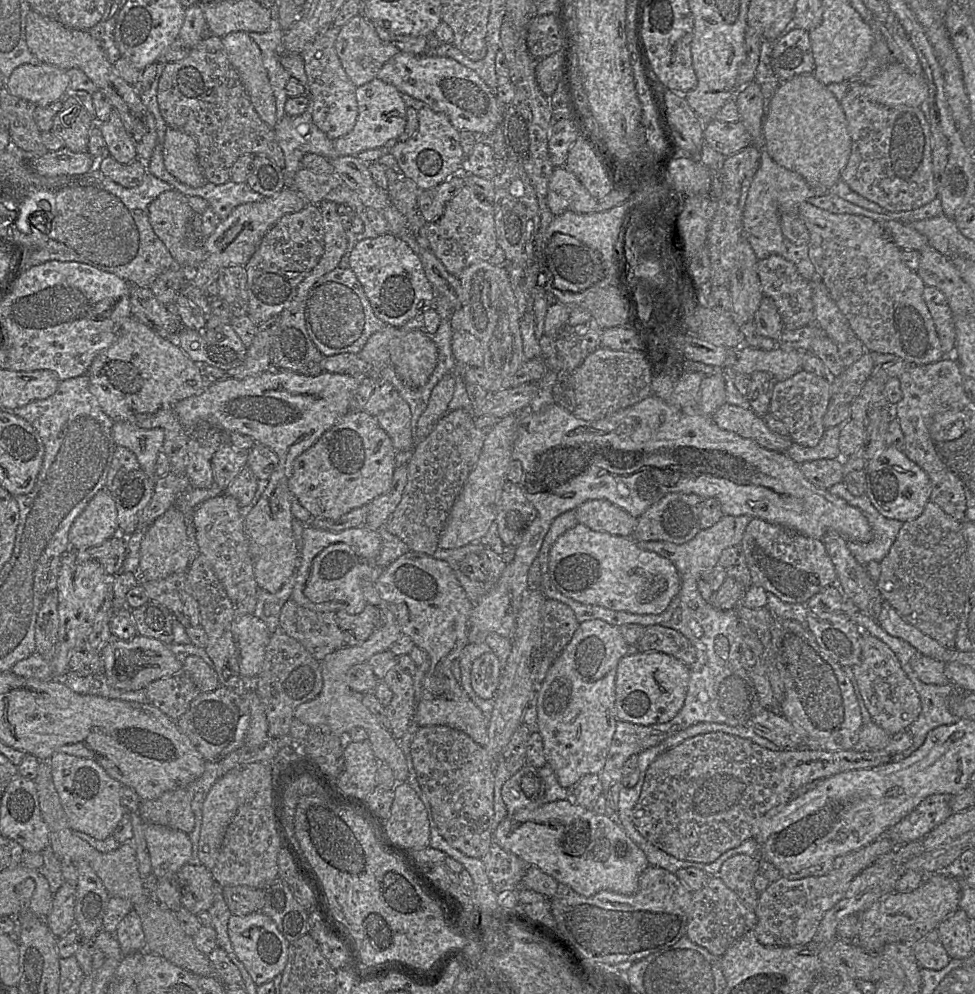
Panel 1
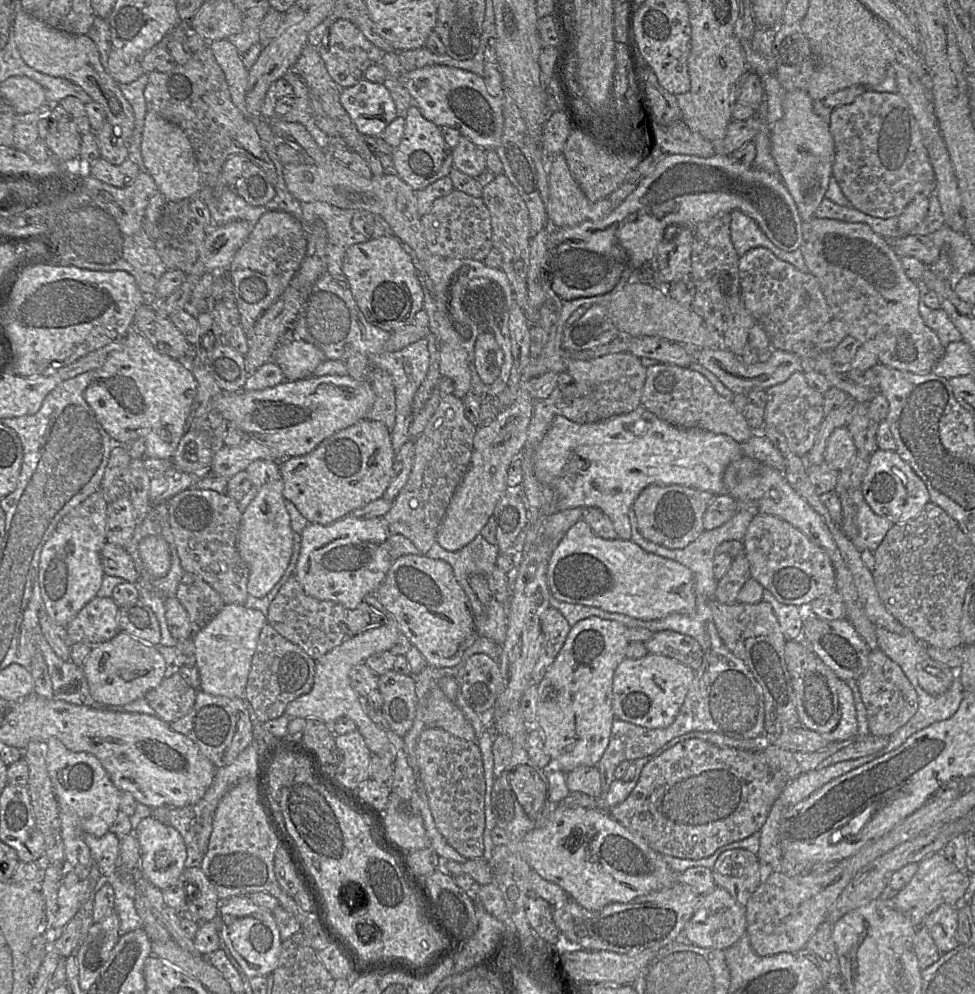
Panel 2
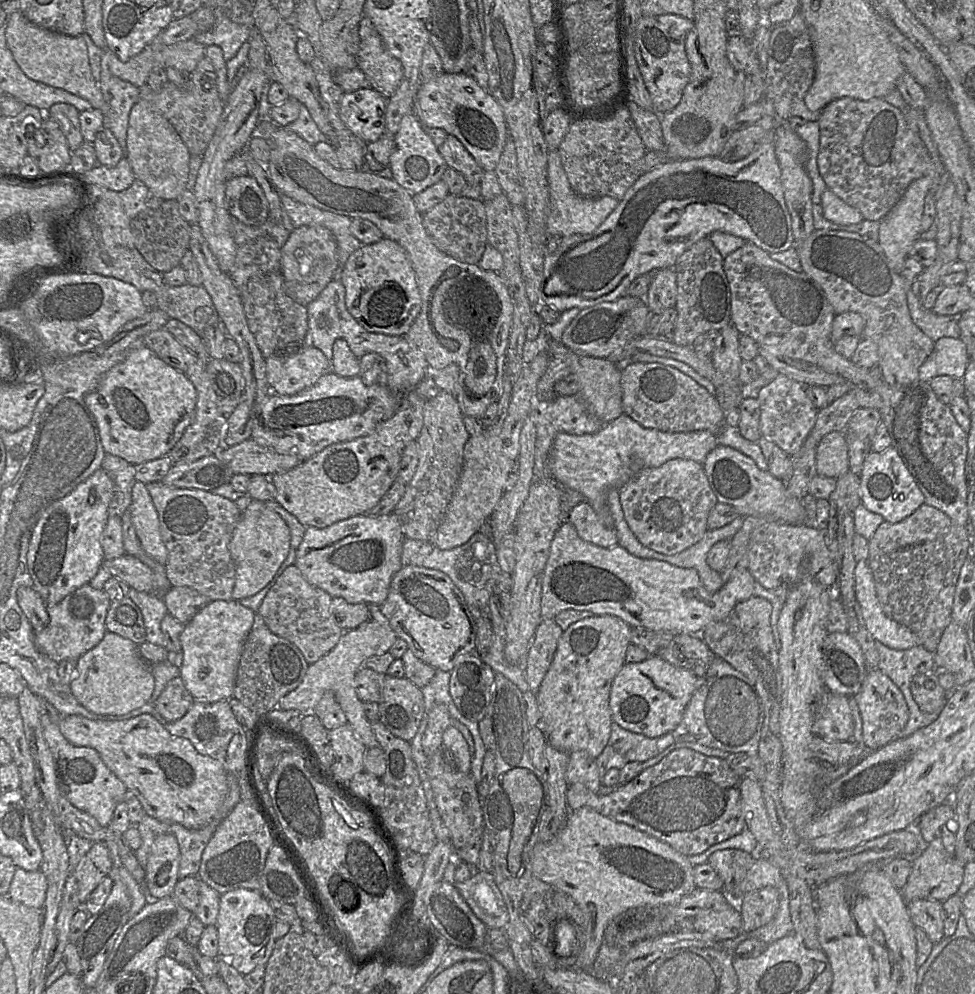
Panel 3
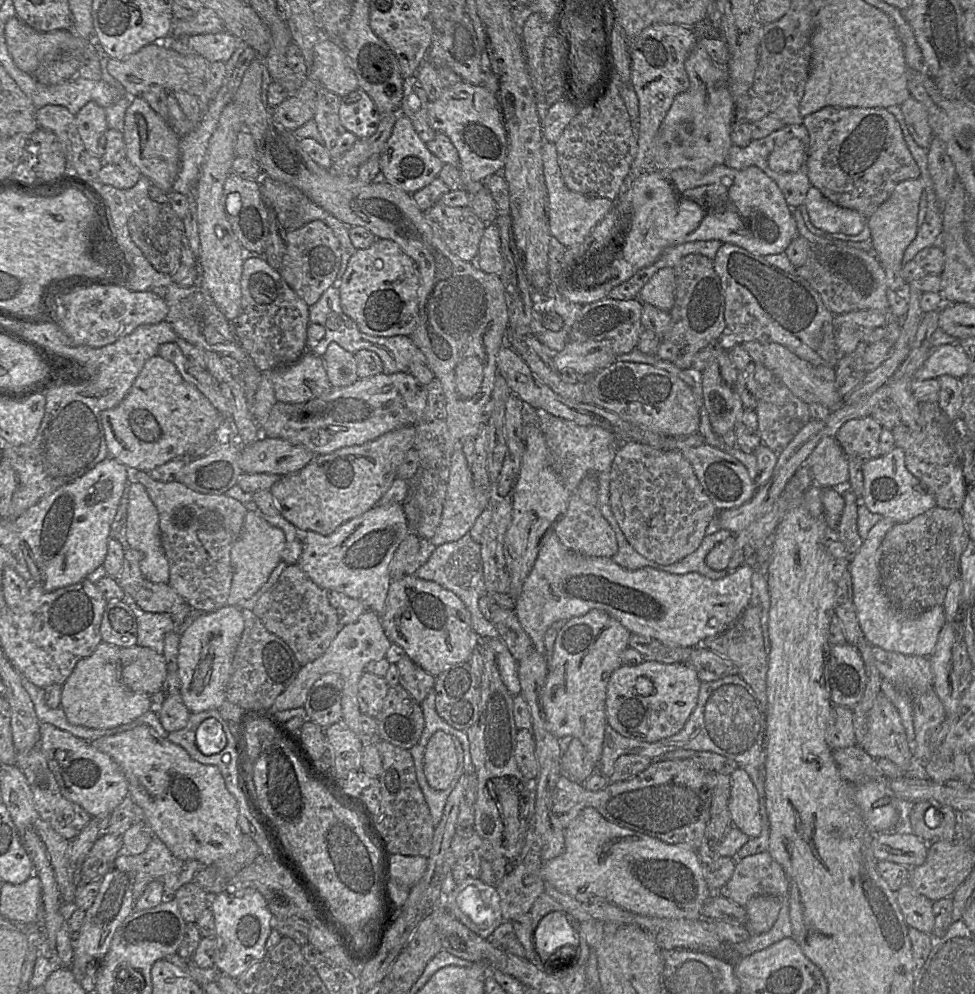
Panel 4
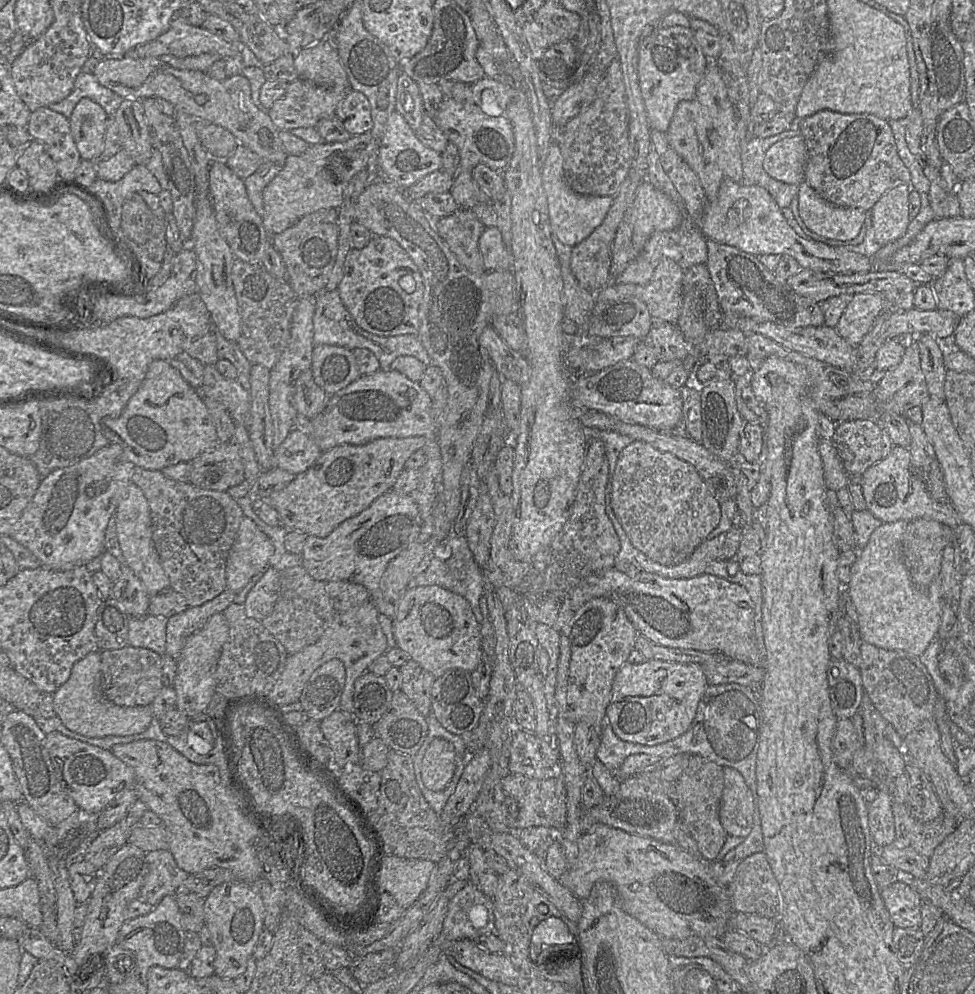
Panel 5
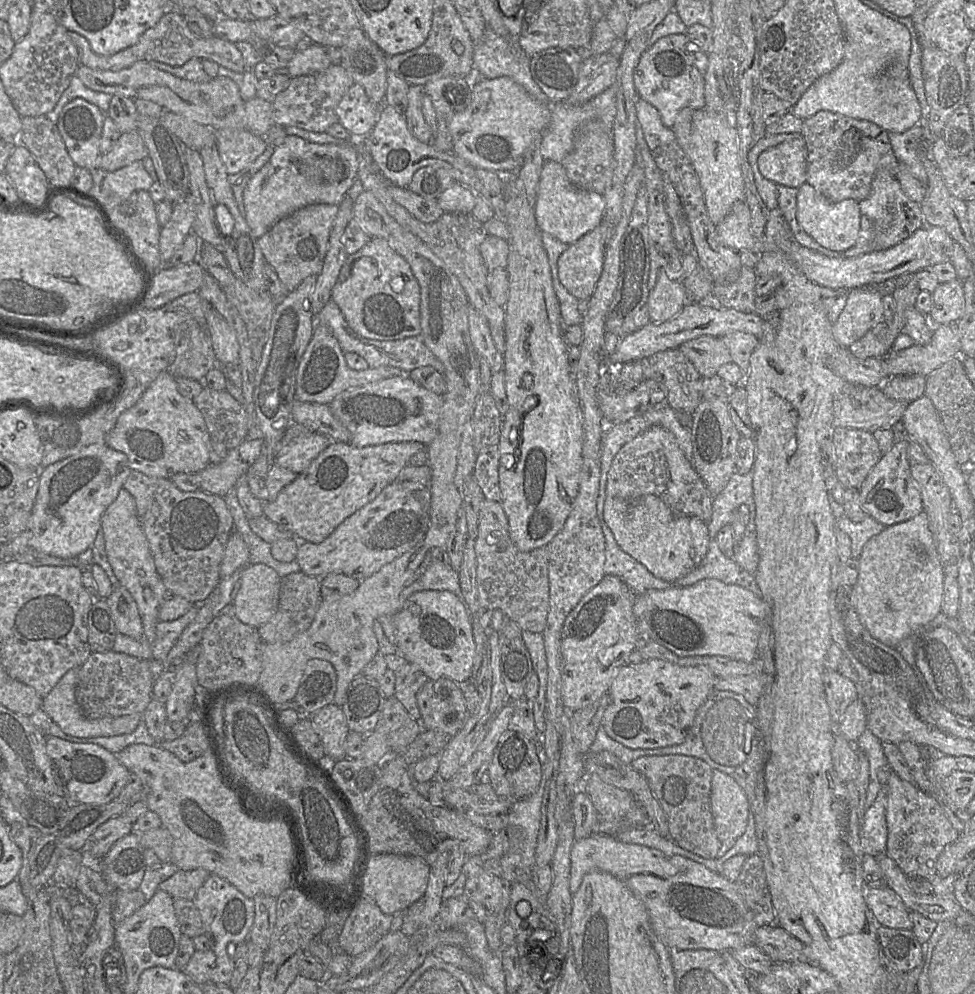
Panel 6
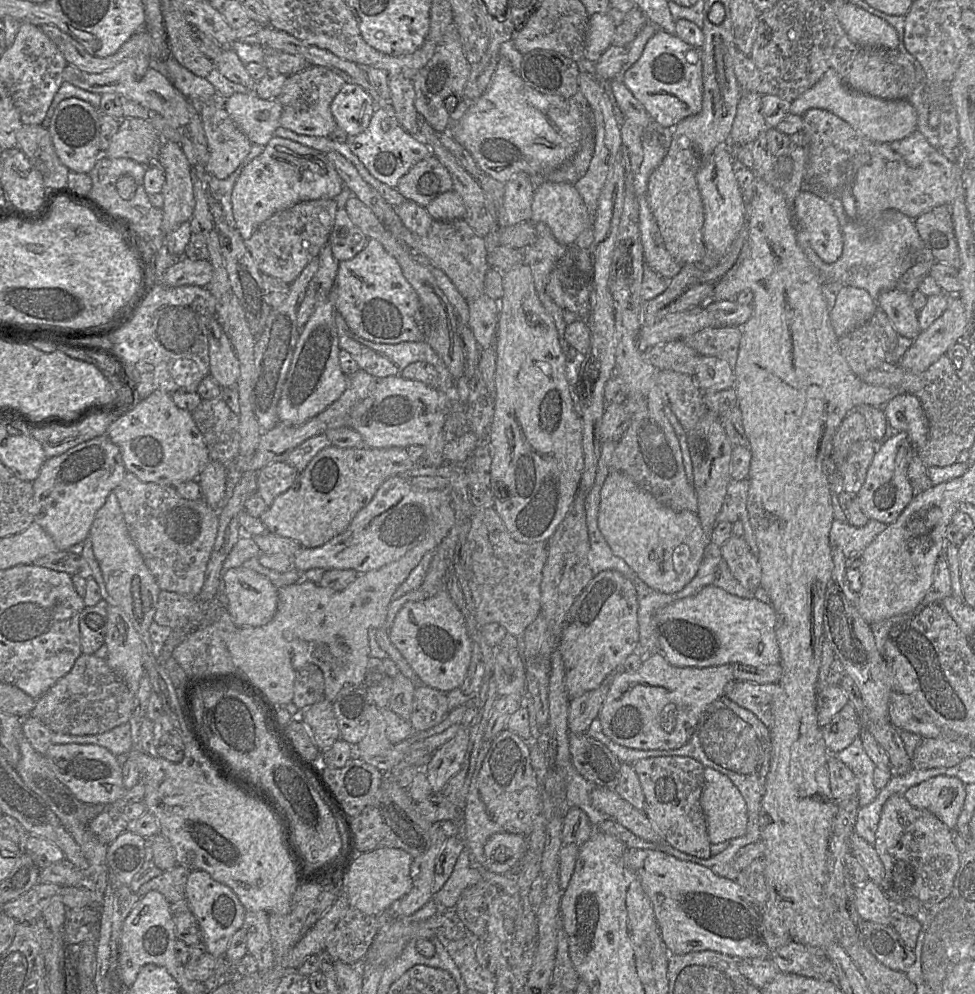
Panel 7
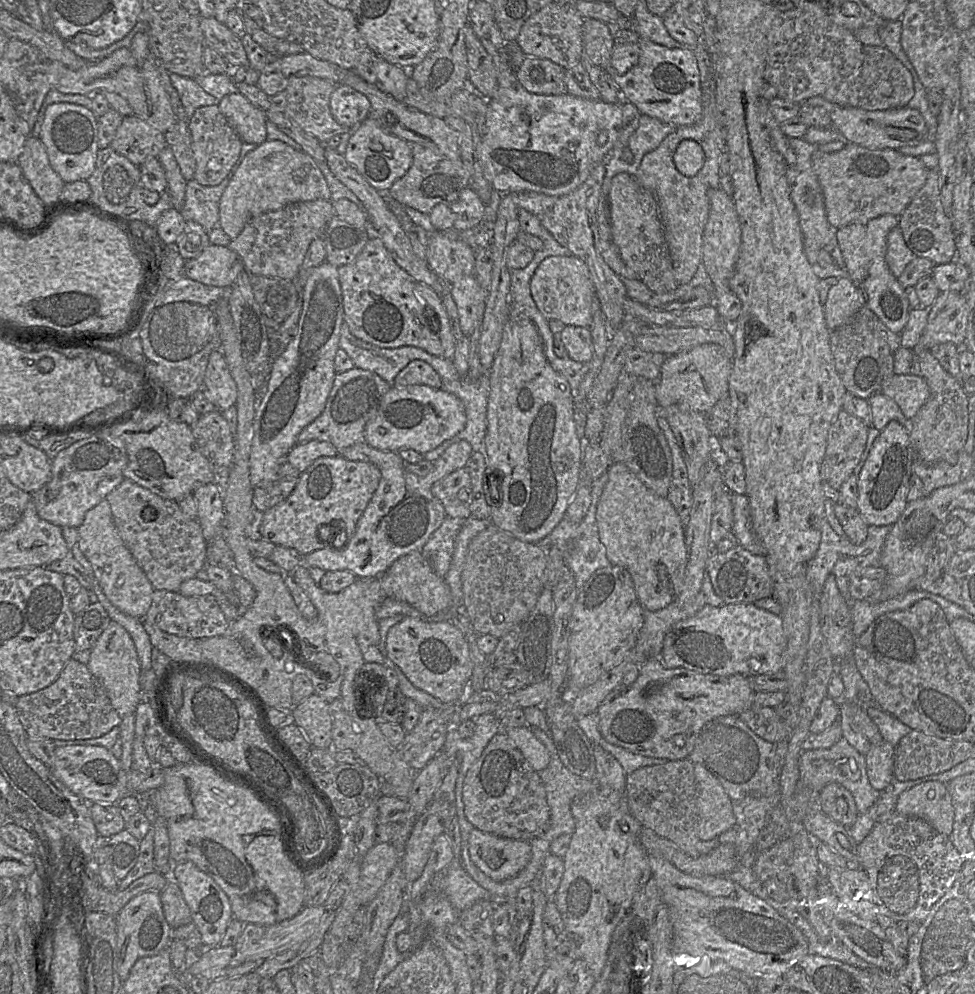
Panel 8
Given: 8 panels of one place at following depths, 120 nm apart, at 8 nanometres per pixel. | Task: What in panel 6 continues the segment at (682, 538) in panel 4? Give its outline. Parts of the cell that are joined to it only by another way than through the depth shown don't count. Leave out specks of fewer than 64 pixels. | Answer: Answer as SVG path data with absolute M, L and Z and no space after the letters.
M651 426L626 443L616 454L608 472L606 496L636 500L645 495L660 498L677 517L696 517L707 523L714 498L678 447L673 436L661 426Z

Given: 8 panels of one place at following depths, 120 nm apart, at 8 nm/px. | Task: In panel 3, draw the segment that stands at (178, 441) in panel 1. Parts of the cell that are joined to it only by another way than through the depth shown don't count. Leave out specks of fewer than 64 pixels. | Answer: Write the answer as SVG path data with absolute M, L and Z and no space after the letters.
M136 345L122 362L103 375L95 391L86 395L85 402L95 417L105 452L138 465L170 453L194 419L197 391L185 373L168 365L146 345Z

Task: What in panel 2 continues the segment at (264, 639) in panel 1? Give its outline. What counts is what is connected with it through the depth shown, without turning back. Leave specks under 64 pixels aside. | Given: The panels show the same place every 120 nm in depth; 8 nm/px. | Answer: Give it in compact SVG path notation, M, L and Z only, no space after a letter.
M225 604L203 629L194 633L195 666L200 676L200 691L214 696L245 699L245 687L262 628L268 624L259 610Z

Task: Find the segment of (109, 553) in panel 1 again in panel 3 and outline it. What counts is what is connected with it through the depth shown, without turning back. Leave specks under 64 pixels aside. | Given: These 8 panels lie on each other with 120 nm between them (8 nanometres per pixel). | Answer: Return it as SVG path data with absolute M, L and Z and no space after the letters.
M125 554L111 560L104 559L103 567L130 588L141 592L155 593L153 572L137 557Z

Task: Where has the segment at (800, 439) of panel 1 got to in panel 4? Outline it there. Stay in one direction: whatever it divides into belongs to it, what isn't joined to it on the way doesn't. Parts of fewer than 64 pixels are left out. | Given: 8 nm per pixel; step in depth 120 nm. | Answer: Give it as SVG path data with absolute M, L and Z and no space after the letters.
M774 379L759 391L756 407L757 428L761 443L779 453L792 441L796 434L811 420L809 405L794 396L780 381Z

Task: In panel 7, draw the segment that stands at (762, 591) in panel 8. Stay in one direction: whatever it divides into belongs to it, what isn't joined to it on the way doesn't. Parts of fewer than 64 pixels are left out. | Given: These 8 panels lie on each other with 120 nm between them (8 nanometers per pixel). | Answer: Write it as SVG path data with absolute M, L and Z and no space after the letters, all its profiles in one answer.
M730 536L720 547L720 554L725 559L734 578L746 589L755 590L760 586L761 568L757 557L750 551L750 548L743 536Z

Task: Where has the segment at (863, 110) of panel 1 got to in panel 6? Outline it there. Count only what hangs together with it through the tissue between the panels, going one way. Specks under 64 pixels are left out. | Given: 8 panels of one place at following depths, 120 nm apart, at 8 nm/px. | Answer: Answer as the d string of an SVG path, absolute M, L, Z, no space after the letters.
M819 111L803 120L800 134L807 149L806 183L832 202L846 199L860 202L869 196L878 169L897 173L898 161L889 134L872 122Z

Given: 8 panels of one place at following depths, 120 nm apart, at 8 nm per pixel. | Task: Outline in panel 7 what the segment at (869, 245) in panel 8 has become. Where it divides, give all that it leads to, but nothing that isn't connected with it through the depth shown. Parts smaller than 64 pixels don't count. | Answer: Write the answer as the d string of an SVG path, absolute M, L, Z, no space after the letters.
M898 288L883 292L876 299L876 304L886 313L898 335L913 340L921 332L918 312L912 307L909 295L905 292Z

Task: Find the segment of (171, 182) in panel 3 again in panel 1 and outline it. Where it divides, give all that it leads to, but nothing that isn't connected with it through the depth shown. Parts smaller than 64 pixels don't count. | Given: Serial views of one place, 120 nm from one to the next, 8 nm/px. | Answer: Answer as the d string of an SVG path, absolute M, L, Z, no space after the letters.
M168 126L162 146L165 168L180 183L197 188L208 182L199 166L197 144L191 136Z

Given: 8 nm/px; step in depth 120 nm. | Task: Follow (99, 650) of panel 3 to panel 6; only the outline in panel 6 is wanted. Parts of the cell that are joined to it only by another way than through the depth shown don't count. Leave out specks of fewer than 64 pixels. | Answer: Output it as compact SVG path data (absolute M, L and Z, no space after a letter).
M79 668L70 669L42 699L41 709L50 717L53 723L67 735L77 738L111 737L132 733L142 720L142 714L131 714L117 718L101 718L90 720L81 712L75 698L79 681Z

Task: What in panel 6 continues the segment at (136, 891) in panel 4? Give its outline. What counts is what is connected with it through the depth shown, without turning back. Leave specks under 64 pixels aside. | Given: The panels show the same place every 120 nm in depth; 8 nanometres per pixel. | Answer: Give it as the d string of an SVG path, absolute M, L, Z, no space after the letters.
M144 848L145 872L138 889L143 893L146 901L149 900L158 885L176 873L179 868L173 862L161 861L153 850Z

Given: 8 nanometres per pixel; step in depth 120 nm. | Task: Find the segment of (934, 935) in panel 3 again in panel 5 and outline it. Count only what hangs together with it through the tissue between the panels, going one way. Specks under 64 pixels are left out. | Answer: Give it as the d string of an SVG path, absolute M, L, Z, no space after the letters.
M896 881L881 890L881 897L895 927L920 926L923 900L911 884Z

